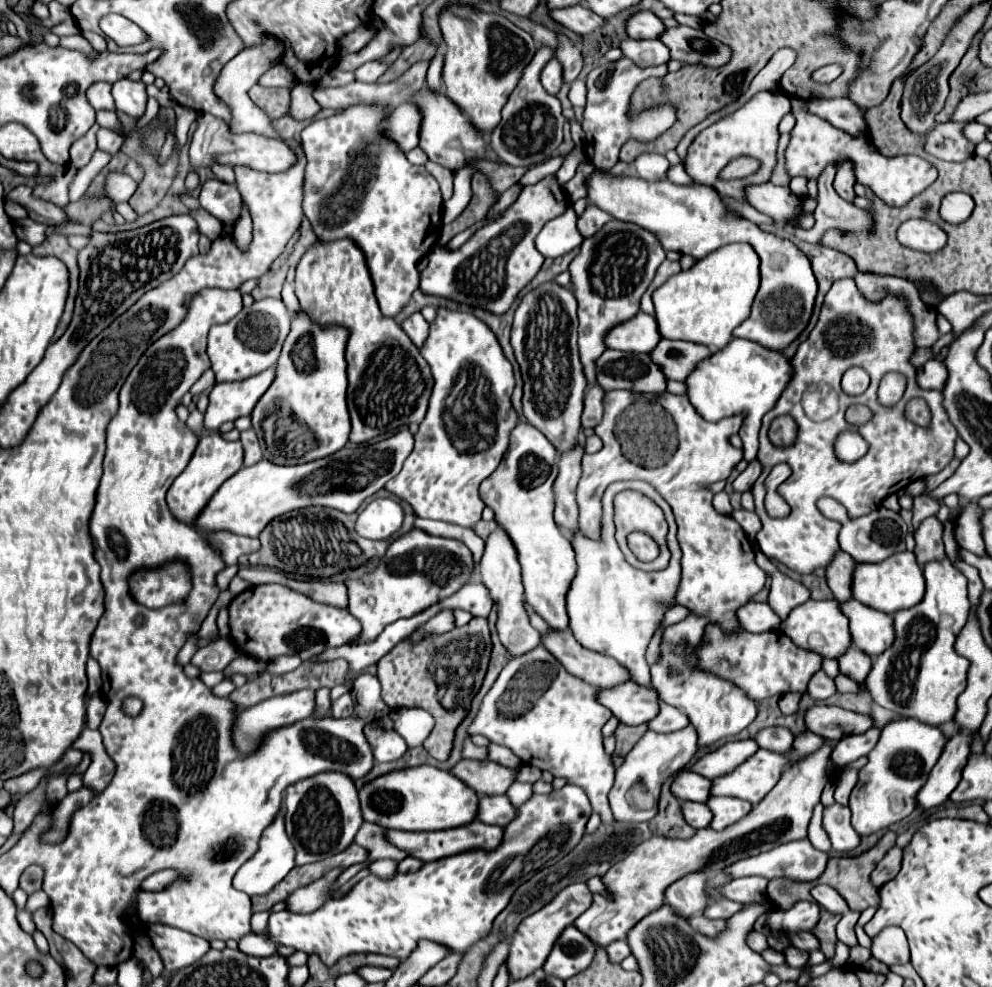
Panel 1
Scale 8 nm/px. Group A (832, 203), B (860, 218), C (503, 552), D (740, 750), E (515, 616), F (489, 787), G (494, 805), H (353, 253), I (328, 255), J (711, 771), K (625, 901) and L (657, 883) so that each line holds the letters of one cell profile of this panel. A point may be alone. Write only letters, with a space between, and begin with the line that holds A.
A B
C E
D J
F
G
H I
K L

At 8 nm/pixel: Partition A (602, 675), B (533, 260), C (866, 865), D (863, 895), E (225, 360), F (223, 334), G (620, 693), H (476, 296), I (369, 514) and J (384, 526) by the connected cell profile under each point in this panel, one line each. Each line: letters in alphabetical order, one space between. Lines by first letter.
A
B H
C D
E F
G
I J

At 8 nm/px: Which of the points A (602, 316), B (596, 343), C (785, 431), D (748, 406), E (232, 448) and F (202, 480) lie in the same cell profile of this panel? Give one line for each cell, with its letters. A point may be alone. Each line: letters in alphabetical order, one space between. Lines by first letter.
A B
C
D
E F

